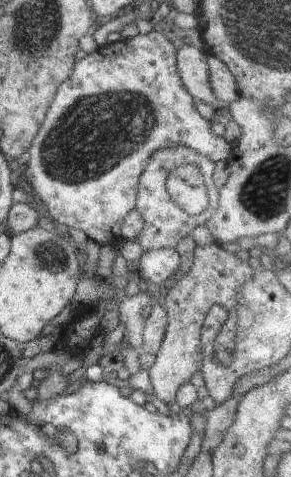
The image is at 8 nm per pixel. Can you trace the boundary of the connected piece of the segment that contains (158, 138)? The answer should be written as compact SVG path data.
M165 26L155 28L147 35L139 34L133 39L122 39L112 44L105 44L102 47L98 47L96 51L89 54L85 59L75 63L69 79L64 81L55 92L53 101L50 103L49 109L47 110L45 119L41 124L39 133L35 135L29 152L29 162L27 163L27 170L25 175L31 183L31 187L35 190L35 193L39 195L36 199L38 200L38 206L44 214L46 214L51 221L55 223L63 223L67 227L73 227L73 229L79 229L87 235L88 239L93 239L95 243L100 246L113 245L117 246L123 241L119 229L121 229L121 223L128 213L136 209L137 189L140 183L140 175L143 173L143 169L147 167L149 160L155 152L165 149L169 146L175 147L175 145L187 145L211 159L213 163L218 161L228 161L230 157L230 144L225 141L221 136L217 136L211 131L212 121L207 121L203 118L193 105L193 98L191 94L183 87L181 81L178 65L176 62L176 51L178 50L179 43L167 32Z

